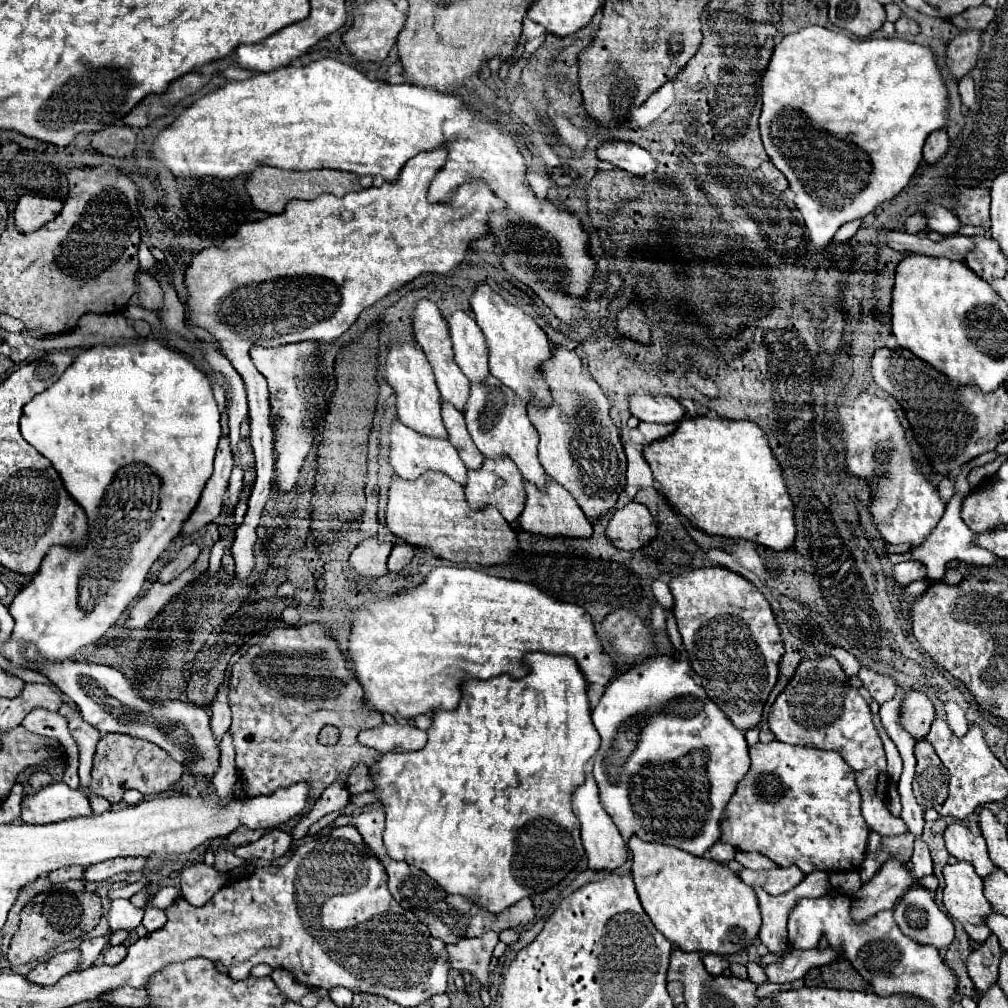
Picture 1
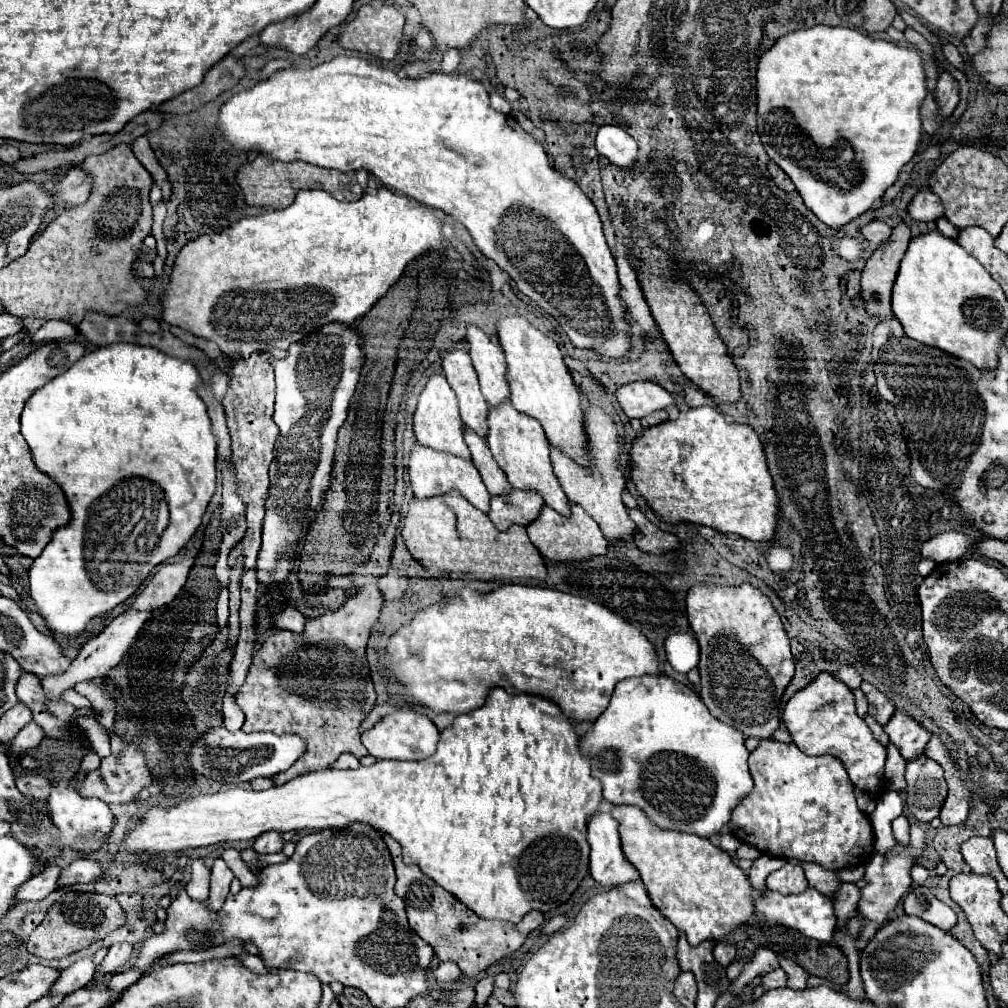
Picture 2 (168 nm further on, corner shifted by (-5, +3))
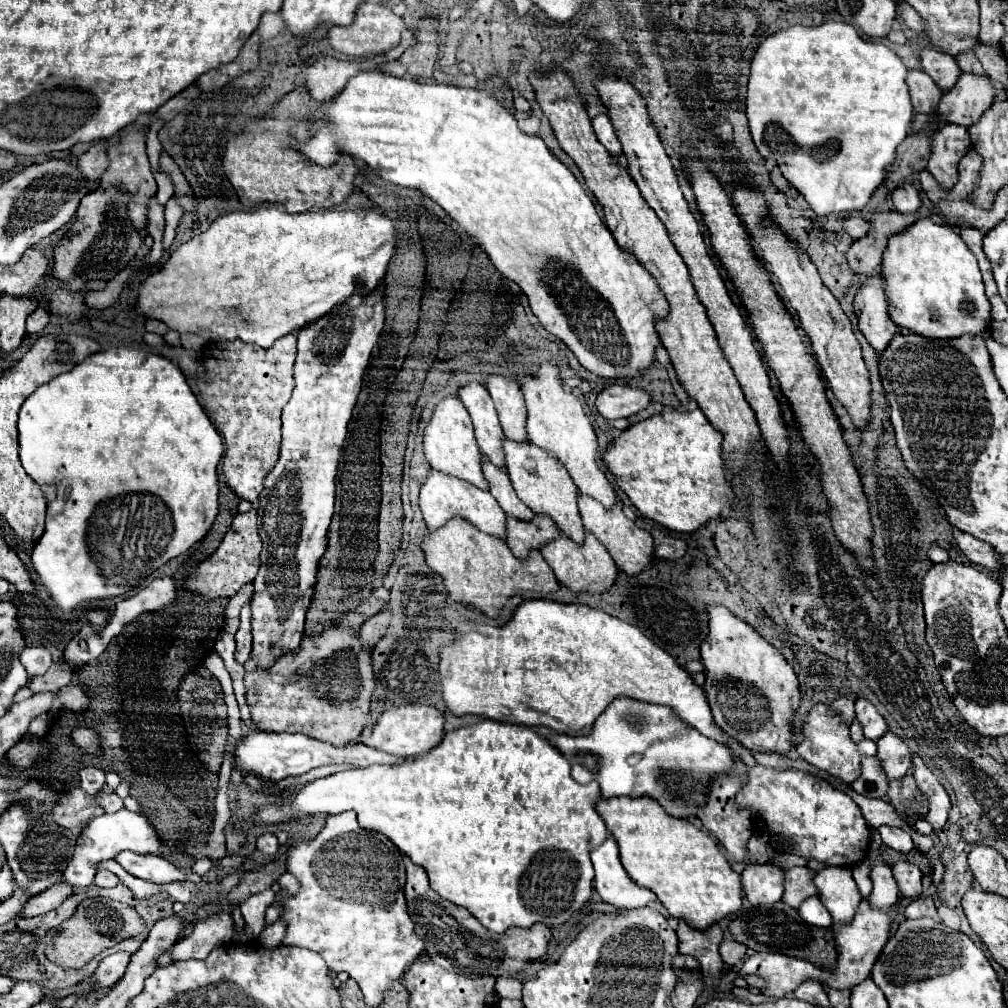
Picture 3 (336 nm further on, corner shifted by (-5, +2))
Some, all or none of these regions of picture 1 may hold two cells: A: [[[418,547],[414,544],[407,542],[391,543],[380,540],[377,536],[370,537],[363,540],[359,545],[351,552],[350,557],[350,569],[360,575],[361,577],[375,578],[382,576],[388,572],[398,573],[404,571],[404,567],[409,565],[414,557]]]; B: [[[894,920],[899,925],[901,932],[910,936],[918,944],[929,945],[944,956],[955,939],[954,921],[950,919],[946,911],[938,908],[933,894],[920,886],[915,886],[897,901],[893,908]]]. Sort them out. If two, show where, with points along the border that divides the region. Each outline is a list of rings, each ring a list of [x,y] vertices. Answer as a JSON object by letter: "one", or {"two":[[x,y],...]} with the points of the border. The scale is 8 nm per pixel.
{"A":{"two":[[394,543],[386,559],[386,569],[388,571]]},"B":"one"}

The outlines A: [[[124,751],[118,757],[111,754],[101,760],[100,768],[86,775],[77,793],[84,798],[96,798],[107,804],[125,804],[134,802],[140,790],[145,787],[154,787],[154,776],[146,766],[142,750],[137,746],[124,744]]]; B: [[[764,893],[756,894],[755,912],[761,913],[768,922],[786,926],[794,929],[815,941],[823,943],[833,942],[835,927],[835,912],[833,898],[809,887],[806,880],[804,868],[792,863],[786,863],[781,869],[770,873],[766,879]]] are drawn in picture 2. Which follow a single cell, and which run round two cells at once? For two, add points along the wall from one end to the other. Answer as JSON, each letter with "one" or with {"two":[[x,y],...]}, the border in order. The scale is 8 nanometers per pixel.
{"A":"one","B":{"two":[[808,885],[801,892],[789,894],[783,894],[766,888]]}}

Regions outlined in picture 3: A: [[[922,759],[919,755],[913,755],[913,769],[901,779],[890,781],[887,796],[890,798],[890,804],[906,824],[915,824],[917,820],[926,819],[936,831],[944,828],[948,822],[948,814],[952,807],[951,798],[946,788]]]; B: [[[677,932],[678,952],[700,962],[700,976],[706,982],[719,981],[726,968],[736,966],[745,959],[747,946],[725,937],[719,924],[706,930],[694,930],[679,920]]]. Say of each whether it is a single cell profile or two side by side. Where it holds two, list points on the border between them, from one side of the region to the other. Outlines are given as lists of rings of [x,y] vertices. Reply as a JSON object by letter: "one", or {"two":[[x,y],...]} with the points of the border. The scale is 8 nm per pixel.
{"A":{"two":[[910,772],[919,789],[927,797],[928,811],[925,818]]},"B":{"two":[[724,936],[719,944],[718,952],[725,966]]}}

